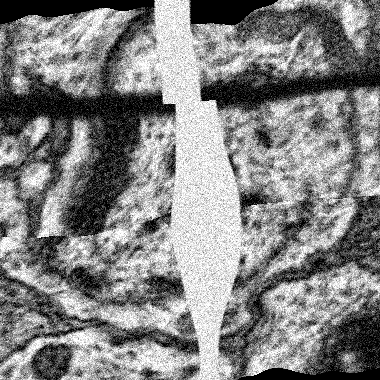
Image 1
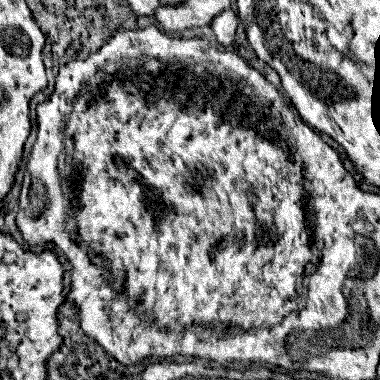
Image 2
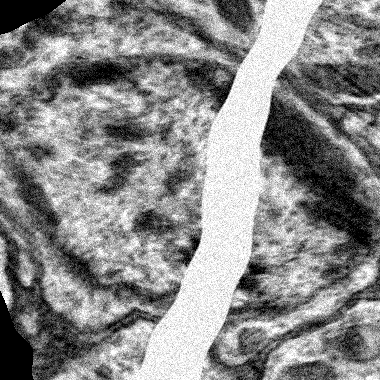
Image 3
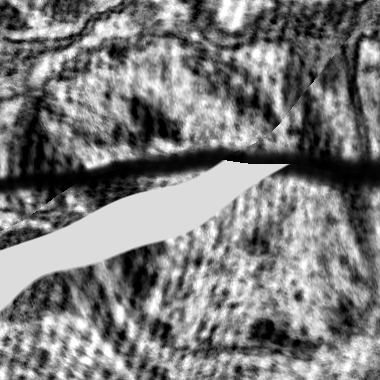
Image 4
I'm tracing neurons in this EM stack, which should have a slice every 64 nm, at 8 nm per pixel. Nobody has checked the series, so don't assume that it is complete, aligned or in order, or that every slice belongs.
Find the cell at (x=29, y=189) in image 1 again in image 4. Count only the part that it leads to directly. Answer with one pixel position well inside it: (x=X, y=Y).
(x=3, y=220)

